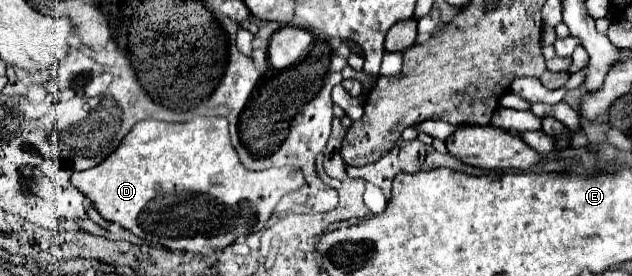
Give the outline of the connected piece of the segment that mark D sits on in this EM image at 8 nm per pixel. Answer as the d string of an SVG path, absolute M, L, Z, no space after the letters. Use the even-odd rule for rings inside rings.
M197 116L189 122L159 122L159 120L143 120L139 124L133 126L133 130L121 140L119 148L101 164L97 164L95 168L83 170L83 172L75 172L71 174L71 184L83 192L85 198L91 200L91 204L95 206L95 210L107 220L107 222L117 222L121 228L133 232L135 236L147 240L147 242L157 242L169 250L179 250L179 252L193 252L193 254L207 254L211 250L223 250L225 246L233 244L239 236L249 234L249 232L257 232L265 226L265 222L269 220L271 212L275 210L277 202L287 194L293 192L295 188L303 186L303 174L297 172L297 168L267 168L261 172L251 172L247 168L243 168L235 148L229 142L229 130L227 130L227 120L225 118L207 118L207 116Z

